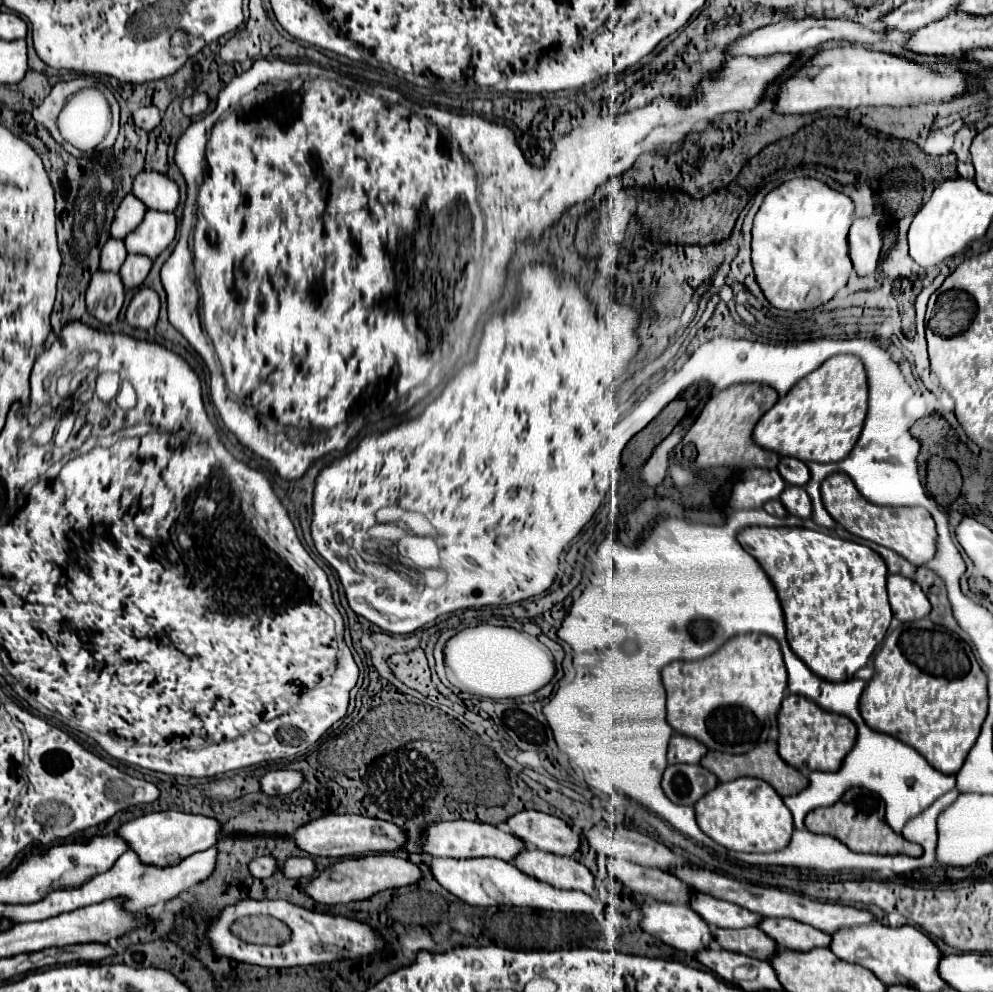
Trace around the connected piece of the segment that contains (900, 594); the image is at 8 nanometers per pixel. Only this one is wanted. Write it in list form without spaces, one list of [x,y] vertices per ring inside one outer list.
[[[890,574],[886,588],[894,618],[898,618],[900,622],[908,622],[912,618],[928,616],[930,602],[926,594],[920,590],[920,586],[916,586],[916,582],[900,574]]]

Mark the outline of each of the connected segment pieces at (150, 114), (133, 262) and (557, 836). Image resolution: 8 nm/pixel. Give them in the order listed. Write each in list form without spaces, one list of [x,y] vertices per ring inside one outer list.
[[[144,106],[144,108],[138,108],[132,112],[132,120],[138,128],[150,132],[160,124],[160,112],[156,106]]]
[[[130,254],[130,256],[124,260],[124,264],[122,264],[120,272],[118,272],[120,278],[122,278],[124,288],[128,288],[128,290],[140,288],[140,286],[144,284],[144,280],[146,280],[150,268],[152,268],[152,260],[150,260],[150,258]]]
[[[530,809],[518,812],[506,820],[506,826],[510,834],[518,834],[518,838],[524,844],[536,846],[552,854],[565,853],[566,856],[572,856],[580,846],[578,836],[572,832],[568,824],[556,816],[541,811]]]

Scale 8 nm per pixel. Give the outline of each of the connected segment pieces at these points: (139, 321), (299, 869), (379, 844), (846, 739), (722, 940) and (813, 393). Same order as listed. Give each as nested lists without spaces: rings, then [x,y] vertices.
[[[140,288],[136,296],[132,298],[128,310],[126,310],[126,322],[132,328],[140,330],[152,330],[158,320],[158,310],[160,310],[160,298],[152,288]]]
[[[288,858],[282,864],[282,874],[286,878],[310,878],[314,874],[314,862],[310,858]]]
[[[328,814],[300,826],[294,832],[294,842],[300,850],[324,858],[344,858],[344,856],[364,854],[364,852],[394,852],[404,844],[404,840],[406,840],[404,832],[396,830],[396,826],[392,826],[390,822],[374,820],[366,816]]]
[[[788,694],[782,700],[778,712],[778,732],[780,758],[806,776],[814,770],[836,772],[856,740],[856,726],[850,718],[826,712],[812,700],[798,694]]]
[[[714,928],[712,936],[720,948],[734,950],[734,952],[746,954],[750,958],[768,960],[776,952],[776,942],[772,942],[764,932],[760,932],[756,928],[744,928],[744,930]]]
[[[832,356],[810,372],[776,402],[754,426],[754,442],[780,456],[796,456],[802,462],[840,462],[854,448],[866,418],[868,386],[860,358]]]

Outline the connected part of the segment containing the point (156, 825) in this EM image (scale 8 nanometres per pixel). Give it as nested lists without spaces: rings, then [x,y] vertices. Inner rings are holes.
[[[166,810],[166,812],[154,812],[154,814],[140,816],[136,820],[130,820],[126,824],[122,824],[116,830],[116,834],[128,844],[128,848],[132,852],[136,852],[140,862],[144,862],[146,866],[164,868],[164,866],[178,864],[180,860],[188,858],[194,852],[202,852],[202,850],[208,850],[210,846],[214,846],[218,834],[220,834],[220,824],[214,818]]]

